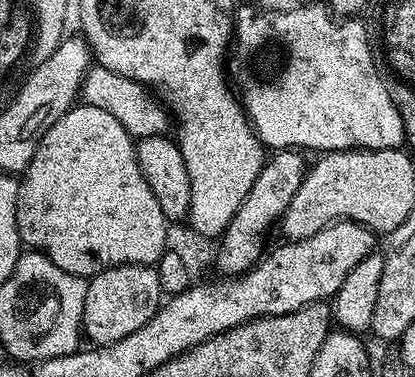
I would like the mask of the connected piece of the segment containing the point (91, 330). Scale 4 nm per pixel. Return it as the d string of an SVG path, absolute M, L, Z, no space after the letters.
M120 265L104 269L88 278L87 299L83 303L83 333L90 337L93 345L115 343L131 331L139 331L163 304L163 294L159 287L159 275L153 265Z

